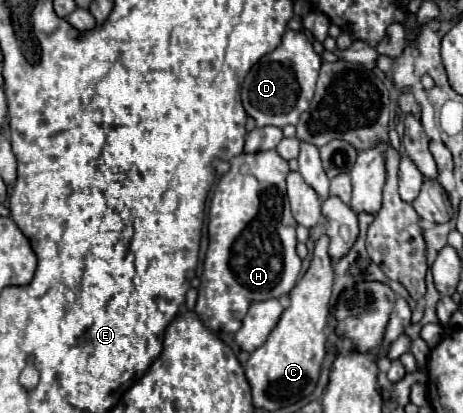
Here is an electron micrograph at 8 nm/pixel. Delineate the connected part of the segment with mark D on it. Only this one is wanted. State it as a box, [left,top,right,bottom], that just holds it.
[242,29,322,127]

